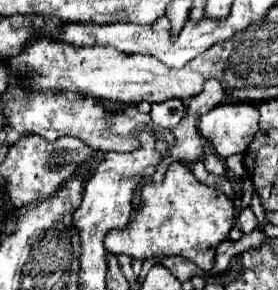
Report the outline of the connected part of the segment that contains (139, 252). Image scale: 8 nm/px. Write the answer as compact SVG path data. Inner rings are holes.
M170 163L168 171L164 175L164 181L156 183L150 181L140 189L140 203L132 209L130 221L124 229L114 229L106 235L104 247L114 255L128 255L132 259L148 259L148 257L170 257L170 255L182 255L184 259L196 263L200 269L212 269L214 265L214 251L220 245L220 241L228 239L228 231L234 227L234 205L232 201L218 189L212 189L204 183L200 183L184 163Z

